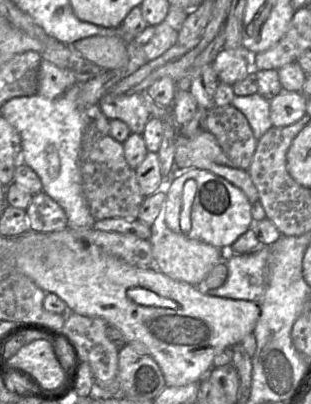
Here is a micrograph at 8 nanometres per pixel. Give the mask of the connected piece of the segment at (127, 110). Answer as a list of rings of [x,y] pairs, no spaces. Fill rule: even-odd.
[[[146,94],[105,95],[97,108],[109,120],[120,119],[125,122],[131,132],[142,134],[147,122],[152,118],[146,107]]]

